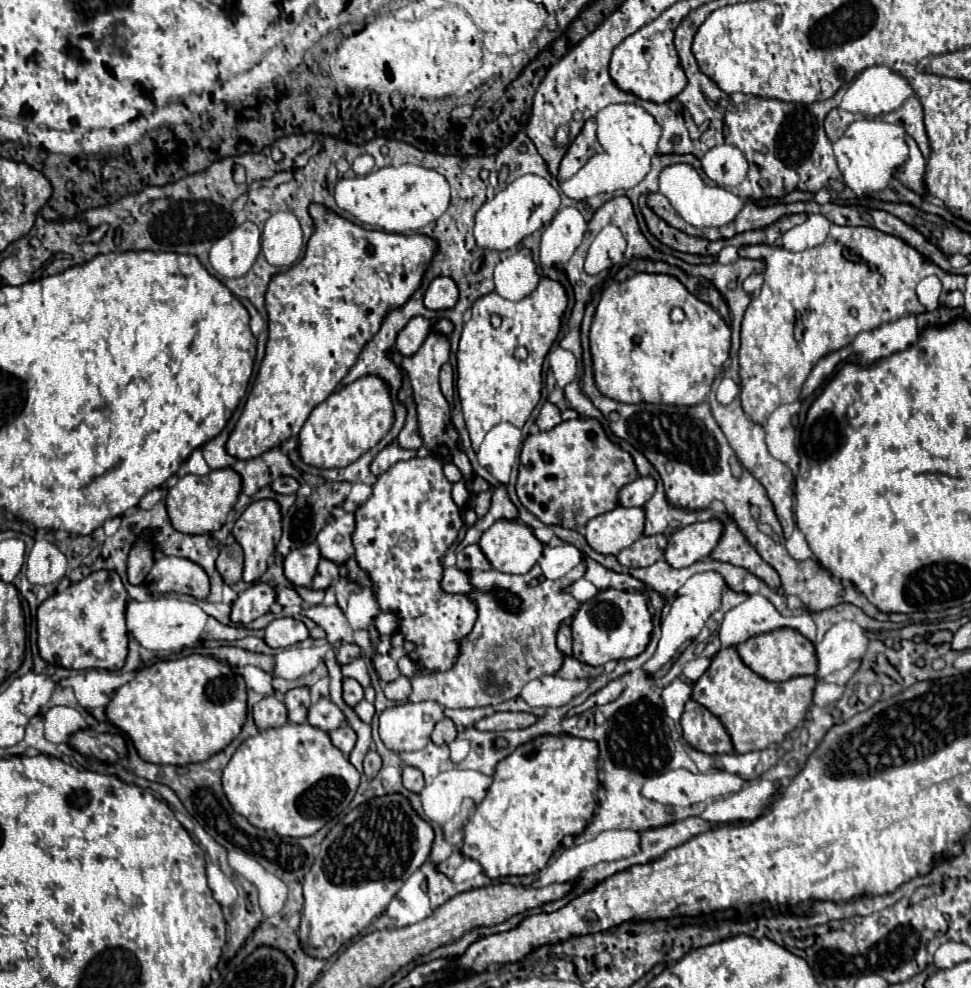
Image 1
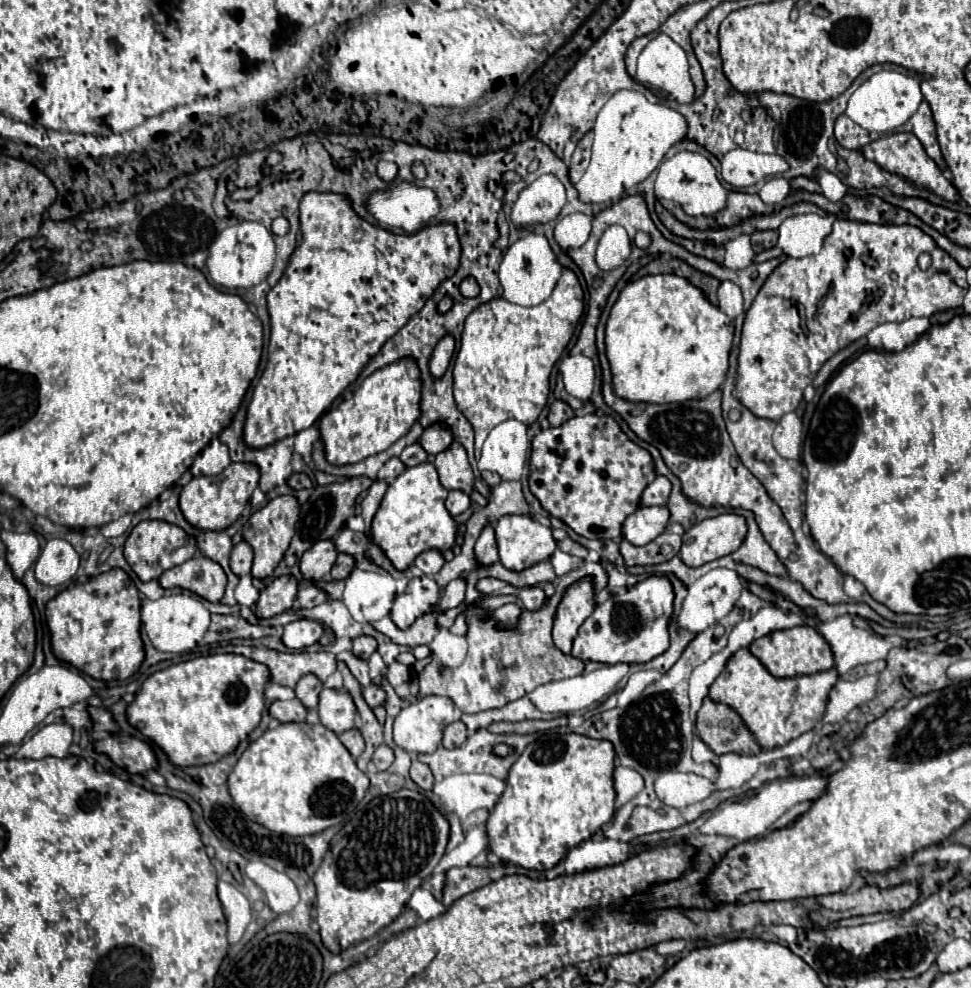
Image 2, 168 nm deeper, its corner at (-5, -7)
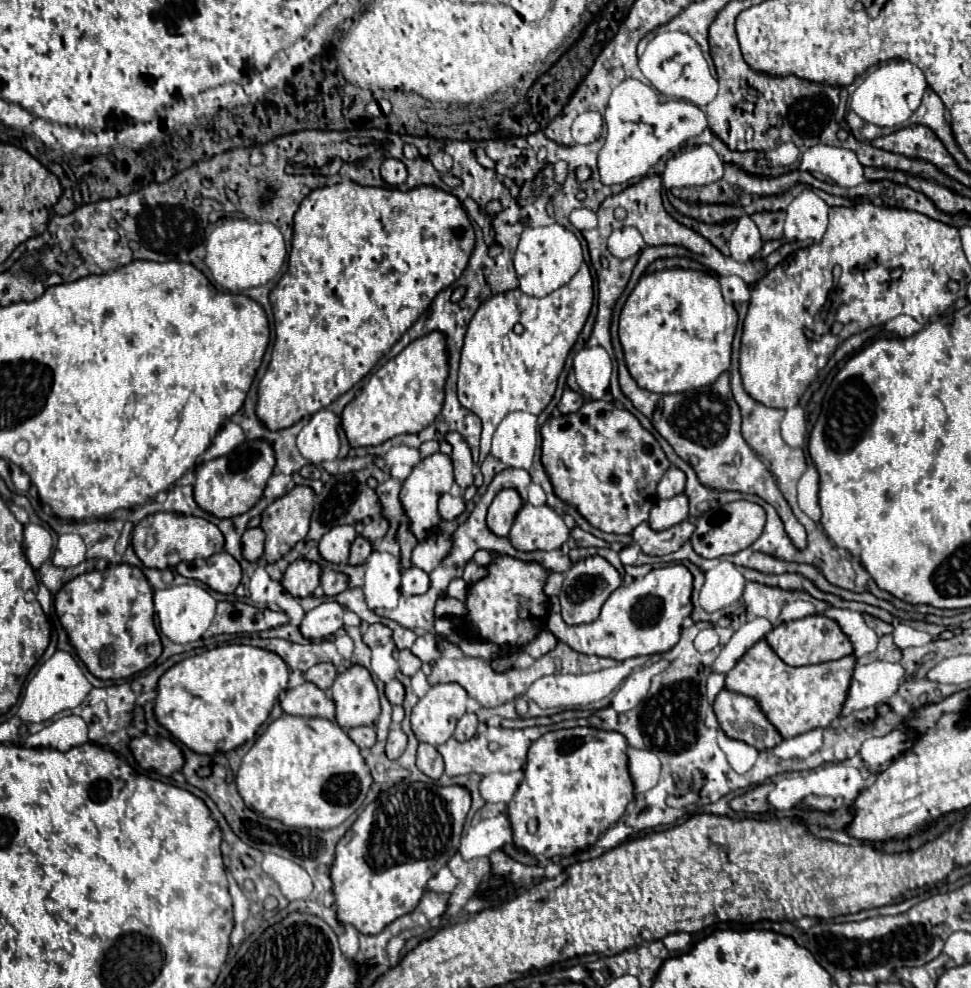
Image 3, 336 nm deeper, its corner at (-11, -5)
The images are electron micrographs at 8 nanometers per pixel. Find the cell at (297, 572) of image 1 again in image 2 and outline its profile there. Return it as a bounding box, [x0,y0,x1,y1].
[299,541,337,581]

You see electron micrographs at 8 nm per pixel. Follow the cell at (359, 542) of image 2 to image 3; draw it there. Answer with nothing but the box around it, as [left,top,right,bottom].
[363,515,389,541]

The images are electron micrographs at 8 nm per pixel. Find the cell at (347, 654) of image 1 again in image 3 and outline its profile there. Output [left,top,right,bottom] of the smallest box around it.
[363,623,393,649]

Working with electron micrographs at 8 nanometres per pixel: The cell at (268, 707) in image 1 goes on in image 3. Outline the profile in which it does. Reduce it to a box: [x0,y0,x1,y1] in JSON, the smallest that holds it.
[281,681,335,721]

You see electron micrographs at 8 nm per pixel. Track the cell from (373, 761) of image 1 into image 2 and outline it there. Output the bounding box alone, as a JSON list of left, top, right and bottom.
[373,745,393,771]

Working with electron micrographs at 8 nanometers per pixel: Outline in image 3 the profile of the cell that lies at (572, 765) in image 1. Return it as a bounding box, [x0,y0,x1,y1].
[509,727,633,857]

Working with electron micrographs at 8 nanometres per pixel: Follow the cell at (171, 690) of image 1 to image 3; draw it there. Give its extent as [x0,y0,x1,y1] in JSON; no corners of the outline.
[155,645,289,753]

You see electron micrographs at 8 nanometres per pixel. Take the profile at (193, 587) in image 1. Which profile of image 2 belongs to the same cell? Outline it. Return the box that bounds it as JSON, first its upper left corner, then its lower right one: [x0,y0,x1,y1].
[159,555,227,603]

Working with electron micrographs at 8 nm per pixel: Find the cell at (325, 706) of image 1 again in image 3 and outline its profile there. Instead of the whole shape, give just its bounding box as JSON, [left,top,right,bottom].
[333,665,381,731]

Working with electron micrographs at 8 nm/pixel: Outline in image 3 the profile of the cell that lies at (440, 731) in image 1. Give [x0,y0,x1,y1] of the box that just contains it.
[453,713,479,741]

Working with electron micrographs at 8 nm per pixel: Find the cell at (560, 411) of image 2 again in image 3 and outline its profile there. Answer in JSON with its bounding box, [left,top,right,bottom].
[559,387,583,415]

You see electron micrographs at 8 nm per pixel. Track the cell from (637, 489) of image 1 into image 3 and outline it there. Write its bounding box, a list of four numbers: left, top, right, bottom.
[657,465,685,499]

